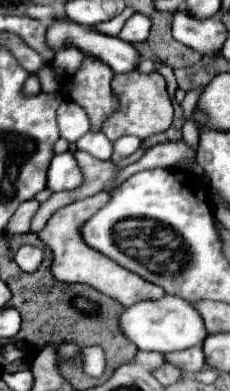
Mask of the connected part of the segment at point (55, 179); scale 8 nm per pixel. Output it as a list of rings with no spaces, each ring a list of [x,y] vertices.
[[[71,152],[53,156],[49,170],[47,170],[47,188],[53,192],[59,190],[71,190],[81,184],[81,172],[75,164],[75,158]]]

